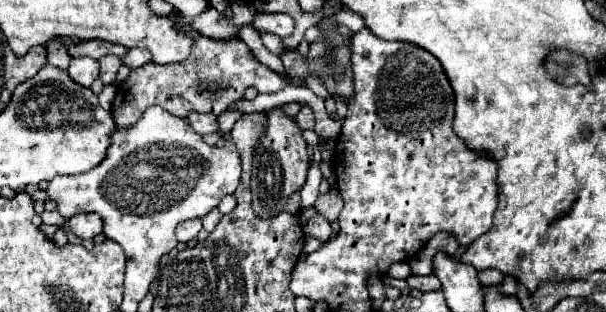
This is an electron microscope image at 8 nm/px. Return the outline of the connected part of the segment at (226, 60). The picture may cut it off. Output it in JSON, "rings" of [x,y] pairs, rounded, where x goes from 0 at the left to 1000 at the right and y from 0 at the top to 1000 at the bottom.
{"rings":[[[330,119],[320,131],[310,189],[300,202],[241,202],[218,221],[215,247],[195,272],[191,317],[185,330],[185,369],[195,407],[221,401],[248,337],[264,337],[290,375],[307,375],[314,356],[363,369],[383,324],[403,311],[406,279],[422,279],[429,298],[455,298],[472,272],[475,266],[459,234],[422,196],[406,138],[396,125],[353,131]]]}

